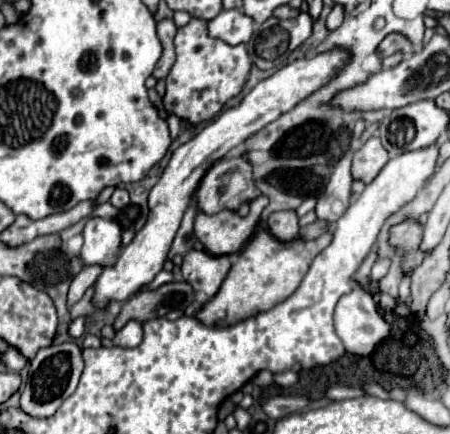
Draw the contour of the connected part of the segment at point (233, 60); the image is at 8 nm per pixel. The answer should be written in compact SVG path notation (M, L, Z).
M191 19L187 25L179 27L175 35L177 61L171 67L165 83L163 107L169 115L181 119L183 125L199 125L211 121L227 103L227 99L237 97L251 73L251 59L243 43L229 45L207 31L207 21Z

